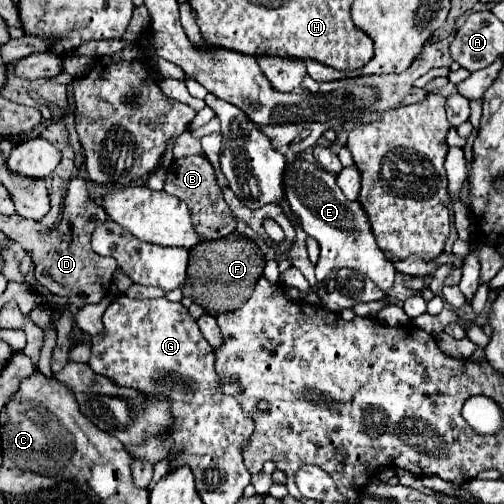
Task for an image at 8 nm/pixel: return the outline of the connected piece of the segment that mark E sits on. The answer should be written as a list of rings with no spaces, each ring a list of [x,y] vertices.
[[[291,162],[287,166],[287,176],[283,176],[283,192],[287,192],[285,200],[289,202],[289,208],[299,226],[321,246],[321,258],[315,266],[317,282],[321,282],[331,270],[351,268],[369,276],[383,292],[391,288],[395,266],[379,250],[369,228],[369,220],[359,202],[351,202],[343,196],[341,188],[335,182],[335,174],[309,162]]]

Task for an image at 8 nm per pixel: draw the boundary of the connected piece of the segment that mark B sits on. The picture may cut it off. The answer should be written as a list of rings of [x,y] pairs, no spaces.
[[[185,156],[185,158],[175,160],[171,164],[171,168],[167,170],[165,192],[169,192],[169,194],[181,198],[183,202],[187,202],[187,206],[191,210],[195,230],[199,232],[199,236],[203,236],[203,240],[219,240],[219,238],[229,236],[235,230],[237,220],[235,220],[231,208],[227,206],[227,202],[223,200],[223,192],[215,182],[213,166],[209,164],[207,158],[203,158],[203,156]]]

